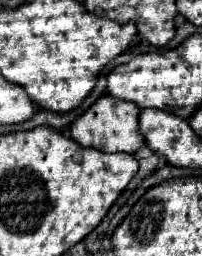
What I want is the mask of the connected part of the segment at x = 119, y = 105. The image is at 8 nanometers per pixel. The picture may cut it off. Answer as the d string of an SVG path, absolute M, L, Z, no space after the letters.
M106 94L72 124L70 134L80 146L86 146L86 148L98 148L102 152L136 154L142 146L146 146L146 142L138 130L138 114L140 114L140 110L138 110L138 106L134 106L134 102L122 102L122 100L110 98Z

